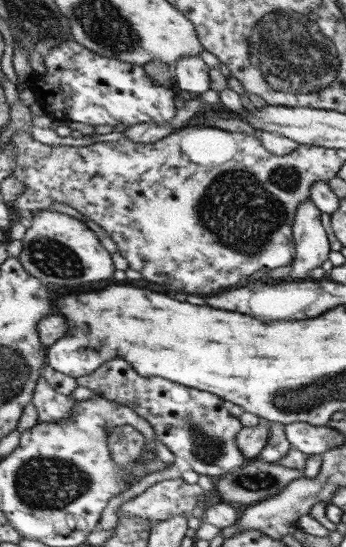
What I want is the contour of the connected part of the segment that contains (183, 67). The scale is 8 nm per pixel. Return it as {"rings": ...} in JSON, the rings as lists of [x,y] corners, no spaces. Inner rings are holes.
{"rings":[[[199,56],[179,58],[171,69],[180,90],[200,96],[209,89],[209,68]]]}

